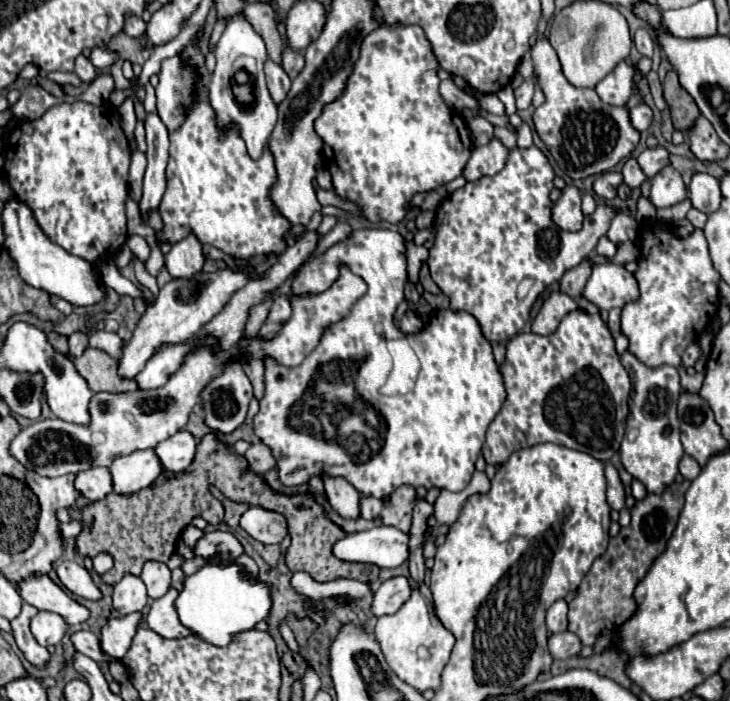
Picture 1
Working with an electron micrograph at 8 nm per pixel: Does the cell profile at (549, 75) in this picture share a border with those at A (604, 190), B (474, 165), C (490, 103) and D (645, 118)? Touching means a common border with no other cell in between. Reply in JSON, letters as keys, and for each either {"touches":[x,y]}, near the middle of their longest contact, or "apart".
{"A":{"touches":[605,171]},"B":"apart","C":"apart","D":{"touches":[631,123]}}

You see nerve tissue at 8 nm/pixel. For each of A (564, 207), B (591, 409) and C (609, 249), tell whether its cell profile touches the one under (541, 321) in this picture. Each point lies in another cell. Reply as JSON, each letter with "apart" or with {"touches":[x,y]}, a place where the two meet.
{"A":"apart","B":{"touches":[557,326]},"C":"apart"}

